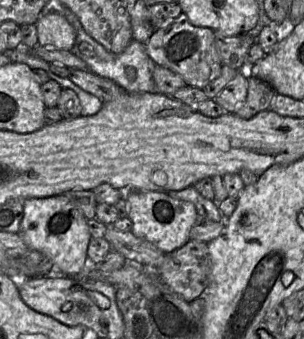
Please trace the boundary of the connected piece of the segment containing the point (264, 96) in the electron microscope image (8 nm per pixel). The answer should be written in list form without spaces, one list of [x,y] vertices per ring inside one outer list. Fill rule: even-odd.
[[[241,68],[239,72],[248,78],[248,92],[245,102],[234,114],[242,119],[249,120],[259,112],[270,110],[270,102],[276,95],[274,89],[262,80],[252,77],[250,69]]]

